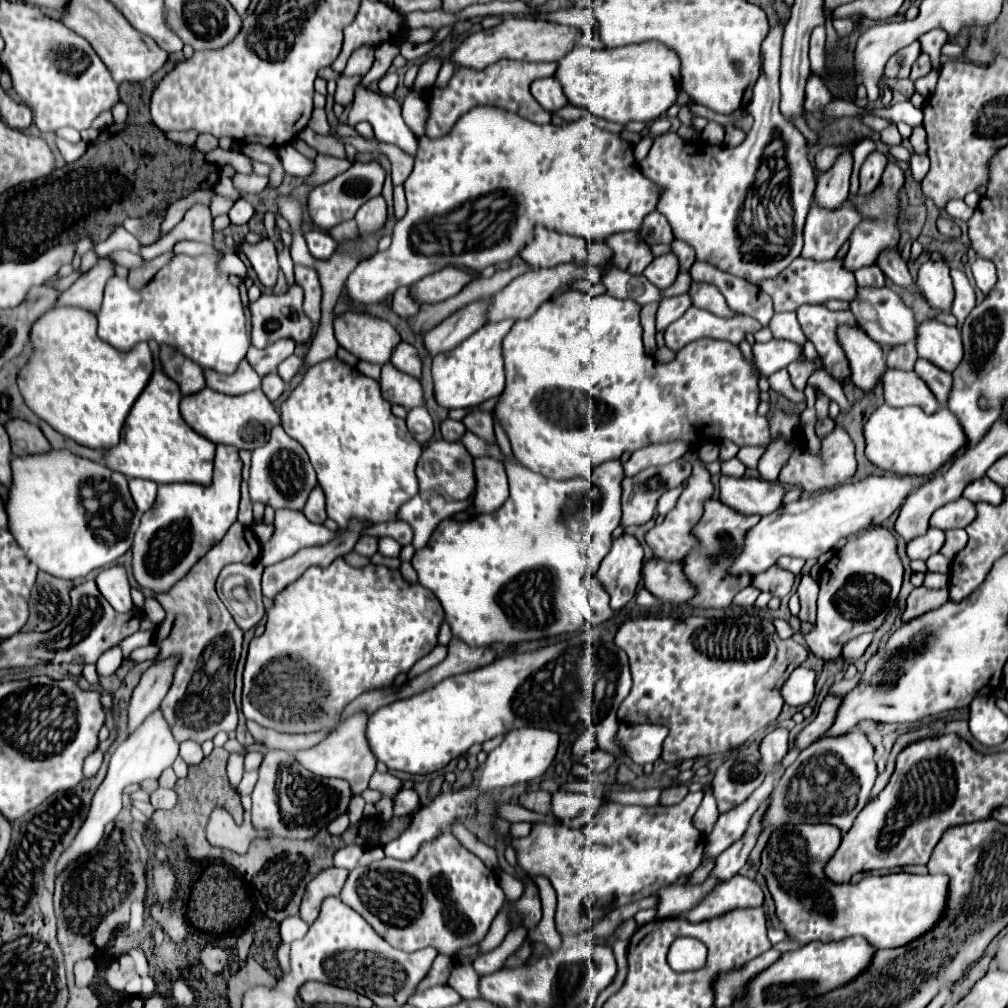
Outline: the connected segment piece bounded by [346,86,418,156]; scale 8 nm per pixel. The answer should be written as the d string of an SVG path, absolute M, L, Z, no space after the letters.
M356 86L354 102L348 112L346 124L354 128L362 120L372 124L374 134L380 142L394 144L412 156L416 154L418 138L402 120L400 104L392 96L374 92L364 86Z

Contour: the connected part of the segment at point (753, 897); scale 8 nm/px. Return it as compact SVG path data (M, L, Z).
M738 874L736 882L720 882L720 892L712 892L712 898L704 898L704 902L696 904L696 908L692 908L690 912L684 912L686 916L682 916L684 920L690 922L702 922L706 918L712 916L720 916L726 910L734 910L734 908L760 908L762 906L762 890L760 886Z

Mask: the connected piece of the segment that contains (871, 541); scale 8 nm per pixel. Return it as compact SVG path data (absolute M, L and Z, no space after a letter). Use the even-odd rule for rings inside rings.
M878 526L860 534L862 536L858 538L852 536L846 546L840 548L826 566L822 566L818 620L804 640L810 652L824 660L838 658L844 642L850 638L878 630L892 610L902 586L904 566L896 554L894 532Z

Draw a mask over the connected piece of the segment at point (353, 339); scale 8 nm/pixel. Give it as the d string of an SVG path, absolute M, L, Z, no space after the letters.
M350 310L334 316L334 336L350 354L374 364L390 362L390 354L400 342L398 332L386 320Z

